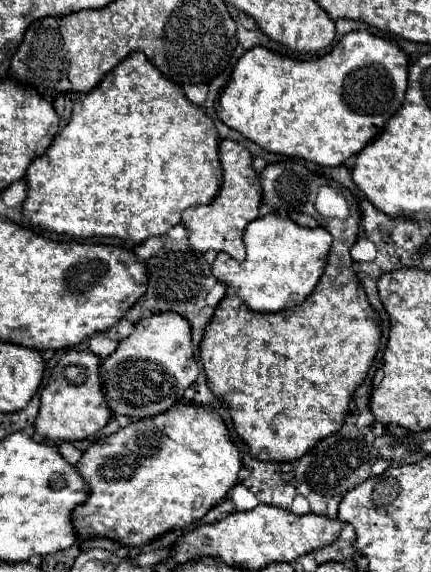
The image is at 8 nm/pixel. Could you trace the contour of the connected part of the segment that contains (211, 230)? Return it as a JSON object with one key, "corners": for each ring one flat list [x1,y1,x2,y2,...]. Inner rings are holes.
{"corners":[[223,140,219,148,221,166,223,166,223,184,219,194,211,204,205,204,201,208,189,208,183,214,183,224,191,232,189,242,195,250,207,252,209,248,217,252,229,252,235,260,245,260,245,246,243,246,243,232,249,222,253,222,259,216,261,206,261,180,257,172,253,170,253,158,249,150,235,142,235,140]]}

